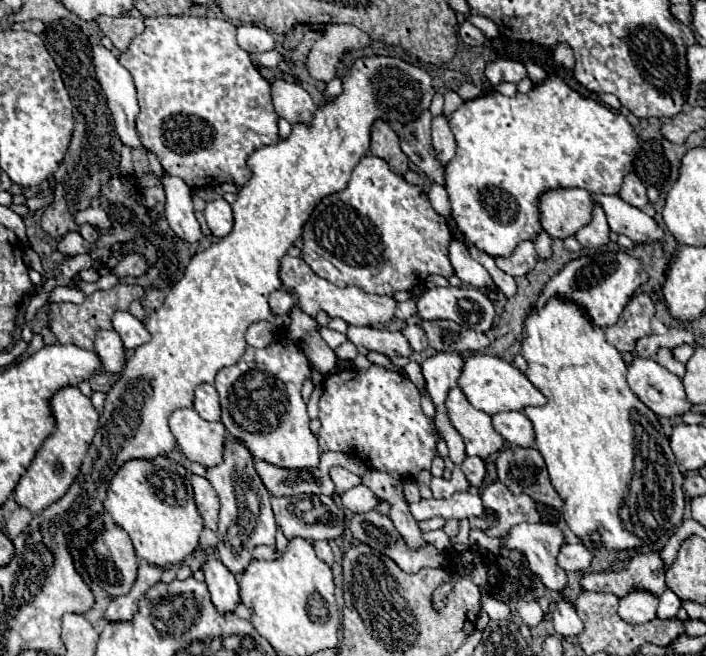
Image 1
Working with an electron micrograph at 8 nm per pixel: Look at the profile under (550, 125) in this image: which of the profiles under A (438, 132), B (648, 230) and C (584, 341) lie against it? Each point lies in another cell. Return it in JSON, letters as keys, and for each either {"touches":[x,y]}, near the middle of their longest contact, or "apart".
{"A":{"touches":[455,142]},"B":{"touches":[606,194]},"C":"apart"}

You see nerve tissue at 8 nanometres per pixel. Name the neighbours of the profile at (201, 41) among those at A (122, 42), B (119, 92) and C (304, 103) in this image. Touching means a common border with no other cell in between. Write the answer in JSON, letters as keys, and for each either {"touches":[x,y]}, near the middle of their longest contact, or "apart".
{"A":{"touches":[136,35]},"B":{"touches":[136,100]},"C":{"touches":[272,101]}}

